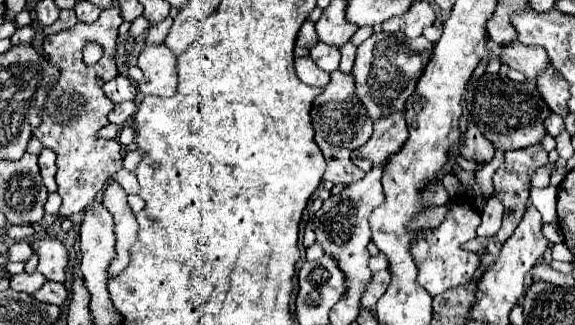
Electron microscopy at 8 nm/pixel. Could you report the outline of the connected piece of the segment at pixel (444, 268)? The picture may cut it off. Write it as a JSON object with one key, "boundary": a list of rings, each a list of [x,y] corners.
{"boundary":[[[454,200],[448,216],[444,222],[434,228],[432,232],[420,234],[420,238],[412,244],[412,256],[416,258],[416,264],[420,268],[418,272],[418,282],[432,294],[442,294],[444,290],[464,286],[470,282],[480,266],[480,256],[474,252],[462,250],[462,244],[476,238],[476,228],[480,224],[480,214],[474,210],[472,204],[464,200]]]}

